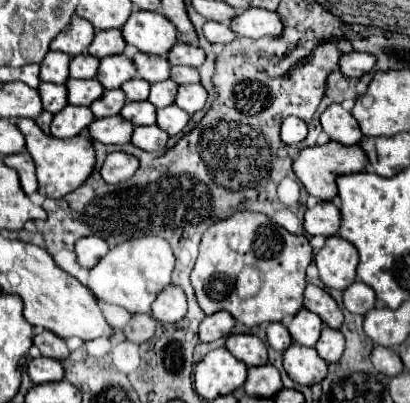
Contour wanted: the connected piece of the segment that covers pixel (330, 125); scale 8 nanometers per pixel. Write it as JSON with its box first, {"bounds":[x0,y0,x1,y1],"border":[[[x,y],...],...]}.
{"bounds":[321,104,363,144],"border":[[[331,104],[321,114],[321,126],[331,140],[341,144],[359,144],[363,138],[357,120],[341,104]]]}

